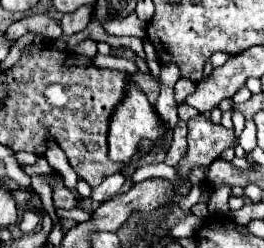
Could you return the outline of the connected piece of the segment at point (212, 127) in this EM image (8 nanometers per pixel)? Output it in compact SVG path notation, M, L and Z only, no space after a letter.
M195 116L187 122L187 154L181 158L177 170L177 176L181 182L189 180L189 174L195 166L209 168L211 162L215 162L225 148L237 146L235 130L223 128L207 120L205 116Z

